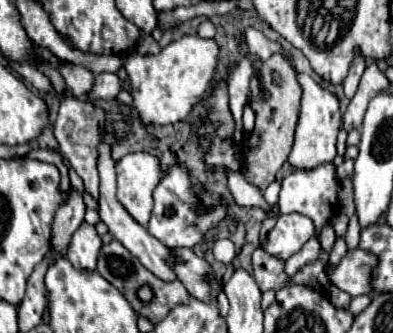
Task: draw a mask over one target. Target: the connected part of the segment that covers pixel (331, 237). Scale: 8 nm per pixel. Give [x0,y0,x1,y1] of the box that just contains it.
[319,222,335,252]

